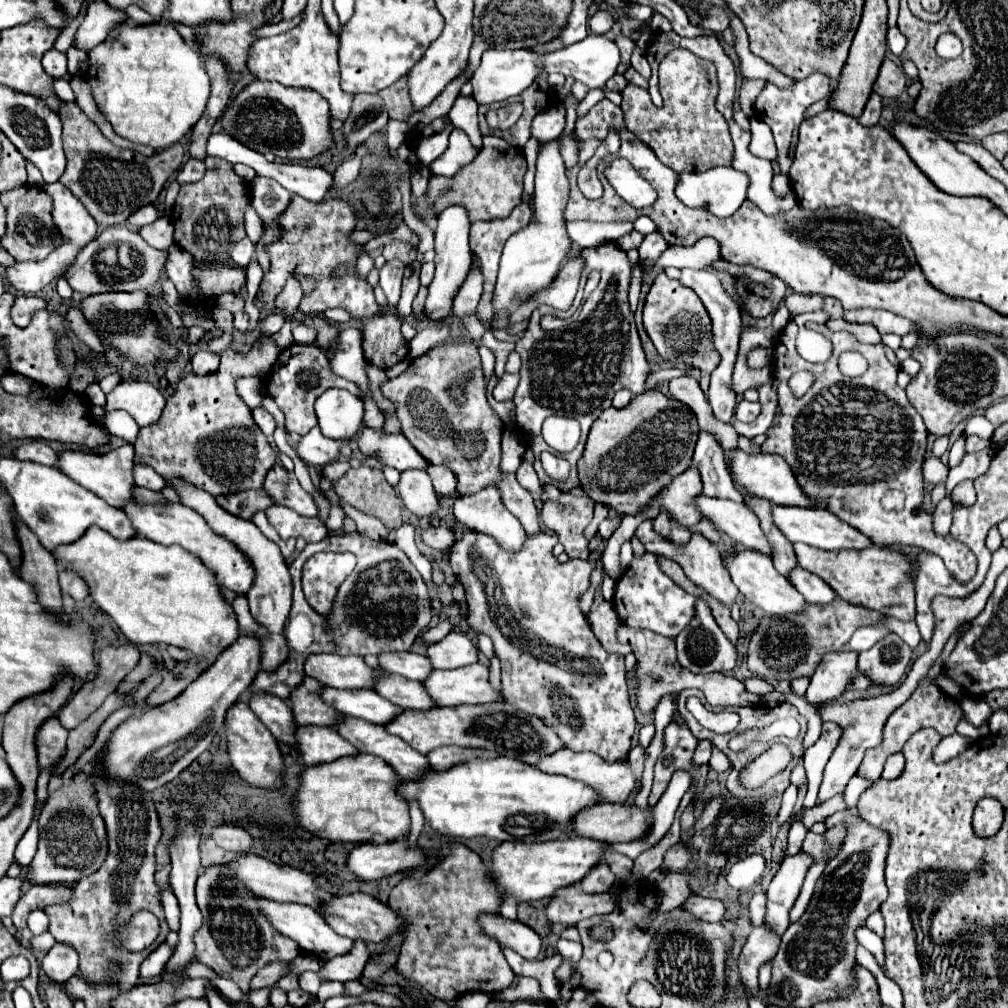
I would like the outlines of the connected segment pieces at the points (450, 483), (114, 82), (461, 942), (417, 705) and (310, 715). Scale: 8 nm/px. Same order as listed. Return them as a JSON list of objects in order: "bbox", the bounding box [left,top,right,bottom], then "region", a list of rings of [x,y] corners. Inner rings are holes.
[{"bbox":[428,466,456,496],"region":[[[430,466],[428,474],[430,474],[432,484],[434,484],[434,488],[436,488],[436,492],[440,496],[450,496],[450,494],[456,492],[454,474],[450,474],[448,468],[444,468],[444,466]]]},{"bbox":[88,24,210,150],"region":[[[120,24],[110,32],[110,38],[88,52],[88,78],[92,82],[94,100],[106,114],[114,132],[130,142],[150,146],[154,150],[164,150],[180,142],[204,114],[210,80],[206,68],[200,64],[198,52],[190,48],[172,24],[148,24],[148,26],[128,26]]]},{"bbox":[388,844,514,1002],"region":[[[450,844],[450,848],[452,854],[442,858],[436,868],[424,872],[420,880],[406,876],[388,898],[388,904],[410,922],[396,962],[398,972],[446,1002],[466,992],[498,994],[514,978],[500,944],[484,936],[478,922],[480,914],[498,914],[498,888],[490,880],[490,868],[470,848],[462,844]]]},{"bbox":[376,670,434,710],"region":[[[382,670],[380,680],[376,682],[376,692],[400,706],[402,710],[430,710],[434,708],[434,700],[426,692],[422,682],[412,682],[396,674],[388,674]]]},{"bbox":[292,678,342,726],"region":[[[304,678],[302,686],[298,686],[292,692],[292,712],[296,718],[296,724],[300,726],[308,726],[308,724],[316,724],[316,726],[334,726],[338,724],[338,720],[342,720],[342,712],[338,712],[336,708],[328,706],[320,694],[326,686],[320,684],[314,678]]]}]

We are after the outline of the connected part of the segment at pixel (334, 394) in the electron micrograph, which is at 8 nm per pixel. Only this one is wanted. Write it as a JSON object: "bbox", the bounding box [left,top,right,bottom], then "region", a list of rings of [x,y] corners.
{"bbox":[316,388,362,440],"region":[[[330,388],[316,400],[318,426],[326,438],[350,440],[362,426],[362,400],[346,390]]]}

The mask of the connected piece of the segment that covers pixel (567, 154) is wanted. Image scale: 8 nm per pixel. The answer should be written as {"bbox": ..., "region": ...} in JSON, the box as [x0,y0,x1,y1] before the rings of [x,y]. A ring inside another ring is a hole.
{"bbox":[558,134,578,168],"region":[[[574,134],[563,136],[558,142],[560,142],[560,153],[564,158],[564,162],[566,162],[566,168],[572,168],[578,160],[578,142],[574,140]]]}

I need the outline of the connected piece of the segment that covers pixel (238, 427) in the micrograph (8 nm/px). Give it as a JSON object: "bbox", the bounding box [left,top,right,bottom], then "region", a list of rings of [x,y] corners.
{"bbox":[134,336,280,496],"region":[[[260,336],[258,348],[252,348],[250,352],[234,352],[232,348],[224,350],[220,354],[222,360],[220,360],[218,372],[208,374],[208,376],[186,374],[178,382],[176,392],[168,398],[158,424],[140,428],[140,434],[134,442],[134,462],[152,466],[168,482],[174,478],[180,478],[200,490],[206,490],[212,496],[262,488],[266,472],[276,464],[276,452],[272,450],[266,436],[252,420],[250,408],[236,394],[234,382],[240,376],[258,376],[258,368],[272,368],[274,360],[278,360],[278,352],[280,352],[280,348],[278,348],[278,344],[274,344],[272,336]]]}

